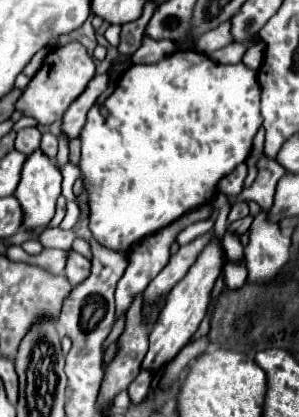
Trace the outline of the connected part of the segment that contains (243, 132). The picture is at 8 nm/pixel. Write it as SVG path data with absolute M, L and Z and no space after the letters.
M177 50L155 64L129 66L115 92L105 100L107 116L93 106L81 130L81 172L89 196L89 230L93 238L111 250L129 250L137 240L159 232L187 212L209 204L217 182L251 152L253 136L261 126L257 74L243 62L225 66L197 50Z

